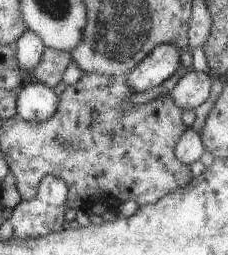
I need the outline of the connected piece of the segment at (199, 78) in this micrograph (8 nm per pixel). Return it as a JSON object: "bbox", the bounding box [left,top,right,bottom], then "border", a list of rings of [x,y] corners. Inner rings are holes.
{"bbox":[168,68,210,111],"border":[[[190,68],[168,93],[183,111],[195,109],[210,96],[210,76]]]}

